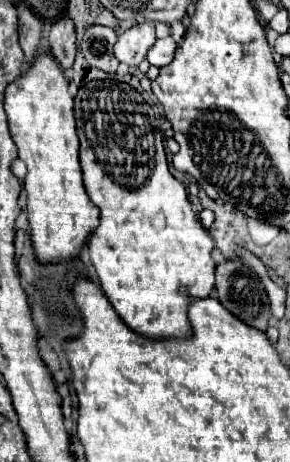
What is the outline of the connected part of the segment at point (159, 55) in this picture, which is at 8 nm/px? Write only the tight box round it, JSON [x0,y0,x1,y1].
[146,36,178,68]

